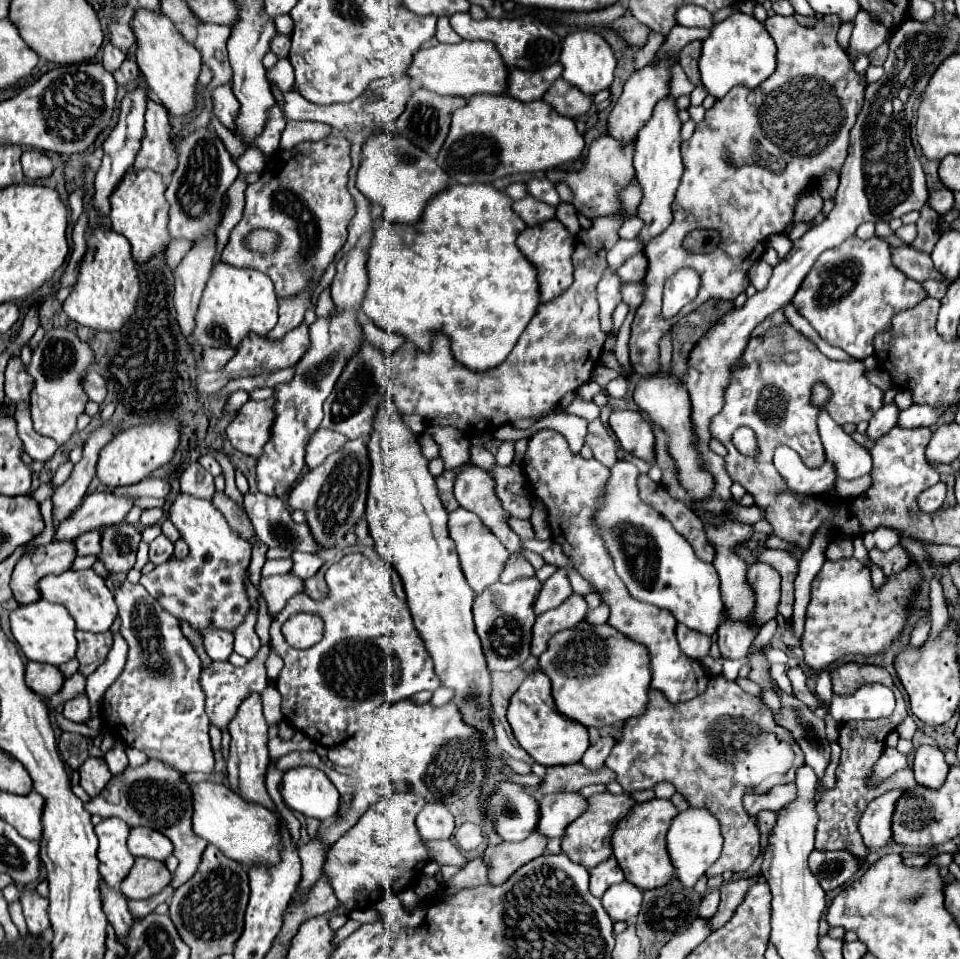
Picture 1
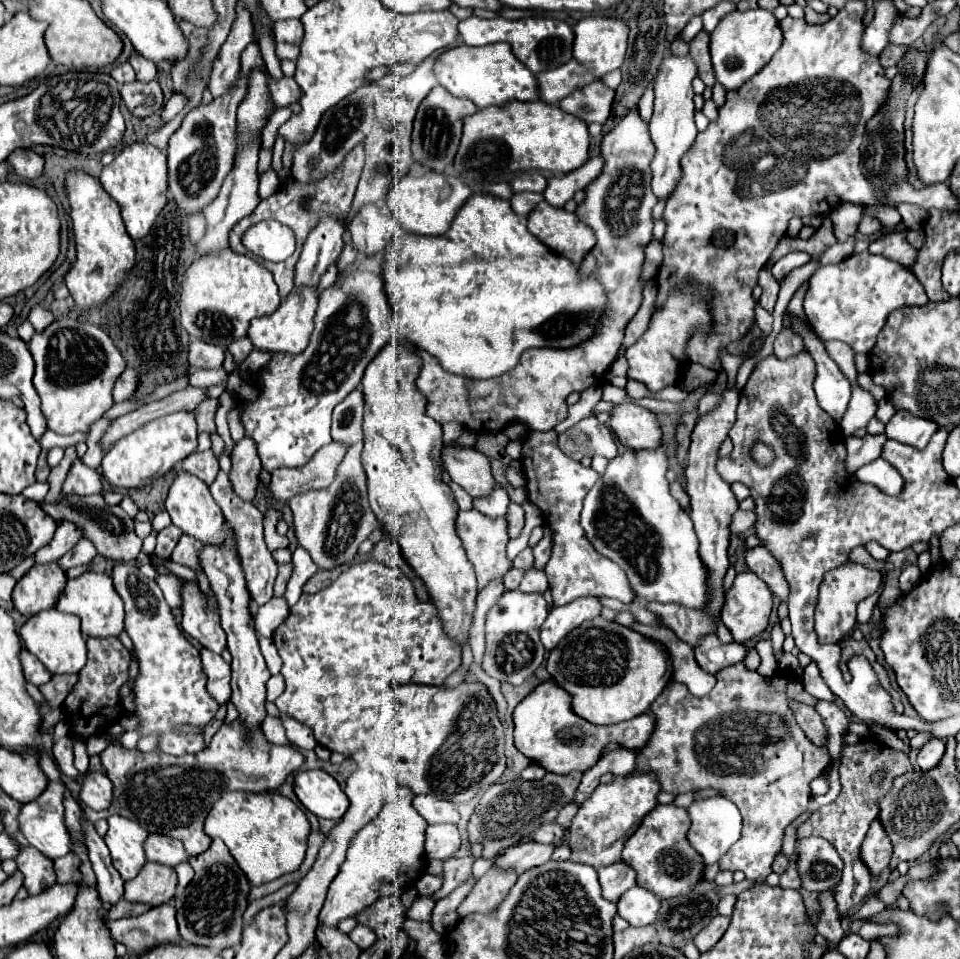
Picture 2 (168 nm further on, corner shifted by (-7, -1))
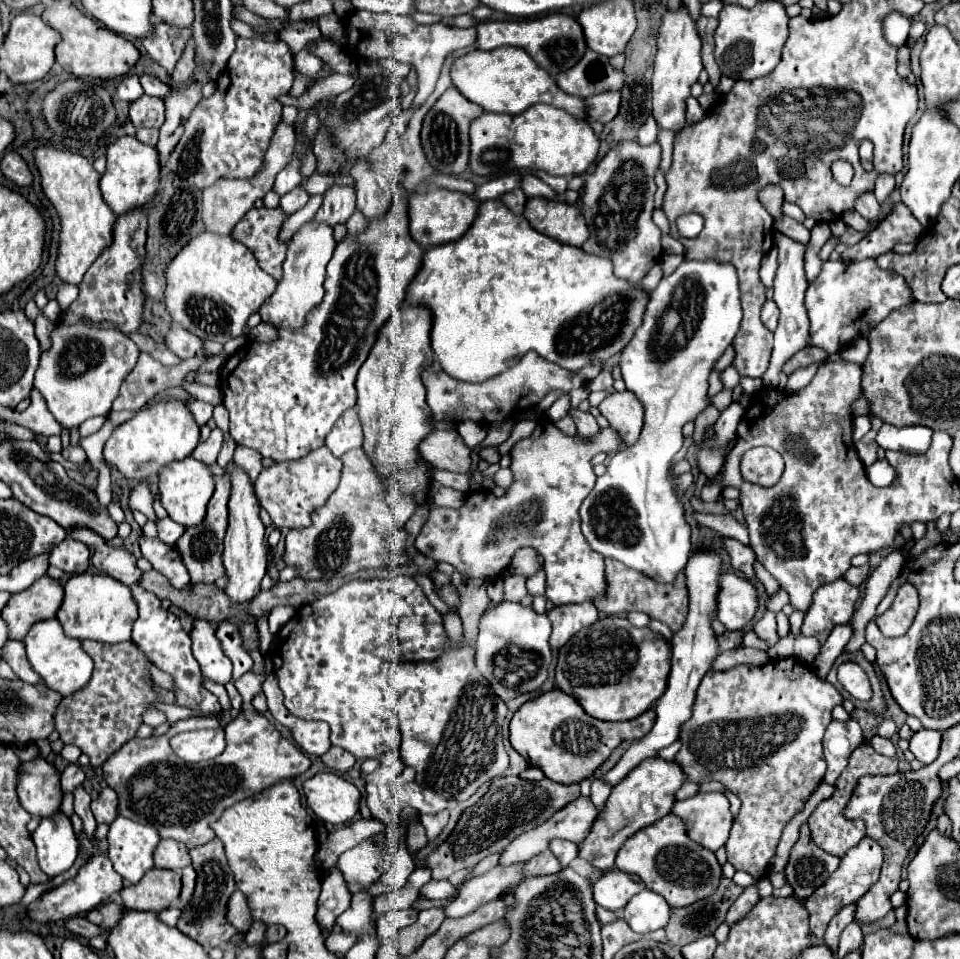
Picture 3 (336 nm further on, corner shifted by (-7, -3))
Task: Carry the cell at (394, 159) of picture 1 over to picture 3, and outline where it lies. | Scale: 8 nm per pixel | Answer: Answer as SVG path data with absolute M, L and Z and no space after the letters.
M434 190L426 194L412 194L408 198L408 206L410 206L410 212L408 212L410 234L424 250L462 238L466 230L470 228L470 224L474 222L474 216L478 214L478 202L474 202L472 196L464 192L452 192L452 190Z

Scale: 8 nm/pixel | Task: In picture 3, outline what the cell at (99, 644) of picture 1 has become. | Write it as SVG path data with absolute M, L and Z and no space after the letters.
M82 640L82 650L94 660L94 676L82 692L62 698L54 714L54 722L60 740L64 744L78 746L96 768L102 766L128 740L136 738L142 724L142 714L158 702L158 696L152 690L152 684L148 684L152 660L132 640L120 644Z

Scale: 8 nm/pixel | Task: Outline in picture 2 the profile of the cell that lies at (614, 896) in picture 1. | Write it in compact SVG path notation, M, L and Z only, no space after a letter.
M634 886L626 890L618 900L618 916L624 918L630 926L646 926L654 922L658 906L660 906L658 896L640 886Z

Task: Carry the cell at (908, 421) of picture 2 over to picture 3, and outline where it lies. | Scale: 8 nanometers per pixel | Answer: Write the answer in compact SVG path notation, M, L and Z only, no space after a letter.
M882 424L876 442L884 450L902 450L910 454L924 454L930 448L932 430L930 428L894 428L892 424Z

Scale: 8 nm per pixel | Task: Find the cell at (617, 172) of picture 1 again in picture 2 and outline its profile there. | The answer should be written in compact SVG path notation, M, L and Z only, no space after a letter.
M596 156L590 158L584 166L580 166L578 170L572 170L568 174L562 176L552 176L548 180L548 186L544 190L544 198L548 204L552 204L554 208L562 208L568 200L574 198L574 194L578 190L586 190L586 186L600 176L604 168L604 158Z

